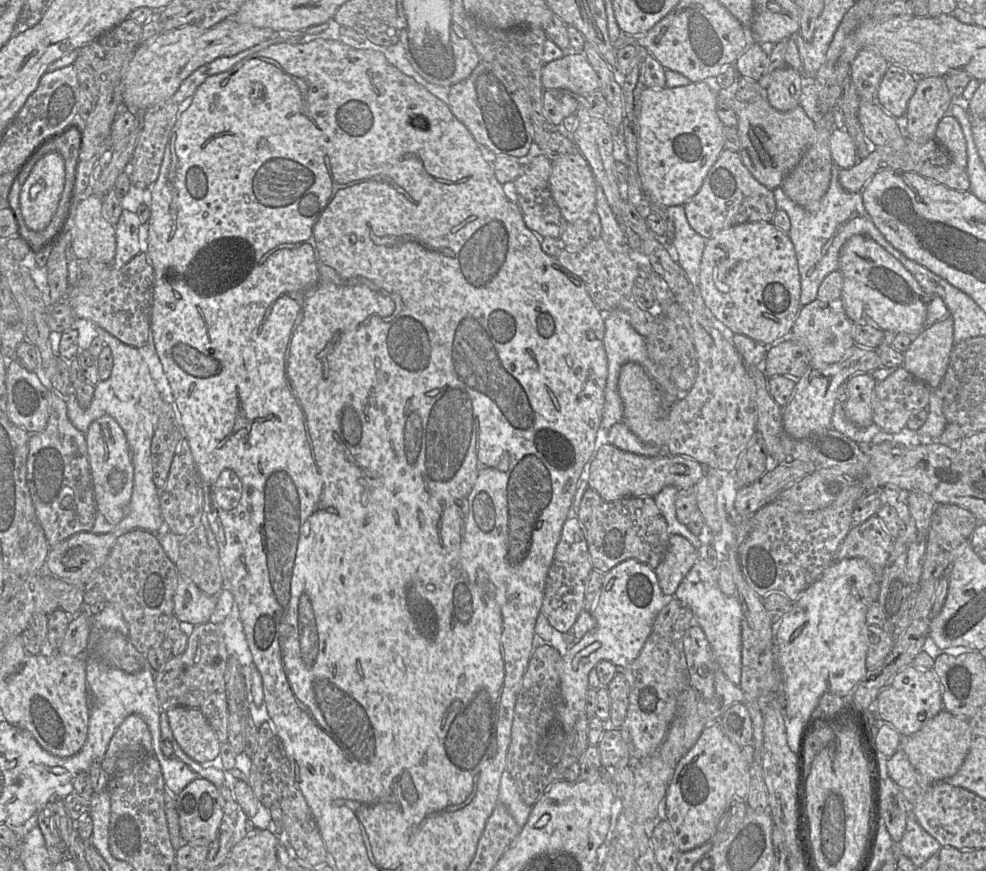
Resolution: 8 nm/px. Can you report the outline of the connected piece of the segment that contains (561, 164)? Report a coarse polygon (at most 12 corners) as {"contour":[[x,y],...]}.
{"contour":[[580,152],[552,162],[551,196],[567,223],[596,209]]}

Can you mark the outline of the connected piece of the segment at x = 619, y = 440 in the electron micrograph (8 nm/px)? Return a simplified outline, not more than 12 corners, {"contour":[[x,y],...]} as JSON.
{"contour":[[621,420],[608,443],[630,453],[668,455],[666,446],[641,441]]}

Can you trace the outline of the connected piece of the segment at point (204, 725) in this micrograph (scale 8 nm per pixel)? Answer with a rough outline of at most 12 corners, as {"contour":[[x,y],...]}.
{"contour":[[177,706],[167,716],[175,739],[203,764],[222,744],[200,710]]}

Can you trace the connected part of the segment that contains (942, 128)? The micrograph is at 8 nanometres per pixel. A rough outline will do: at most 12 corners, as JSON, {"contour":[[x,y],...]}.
{"contour":[[944,115],[935,139],[966,167],[966,141],[958,121]]}

